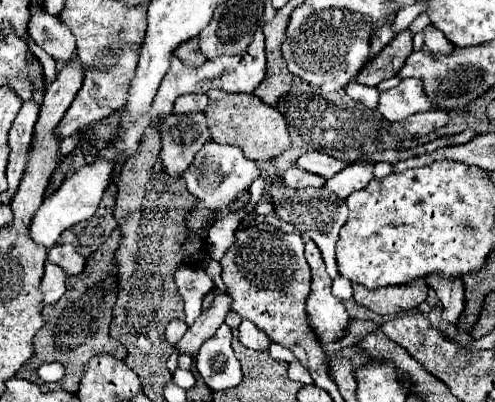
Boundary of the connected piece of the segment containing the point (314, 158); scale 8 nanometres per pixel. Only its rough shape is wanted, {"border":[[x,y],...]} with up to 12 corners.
{"border":[[310,152],[298,158],[300,168],[332,178],[350,162]]}

